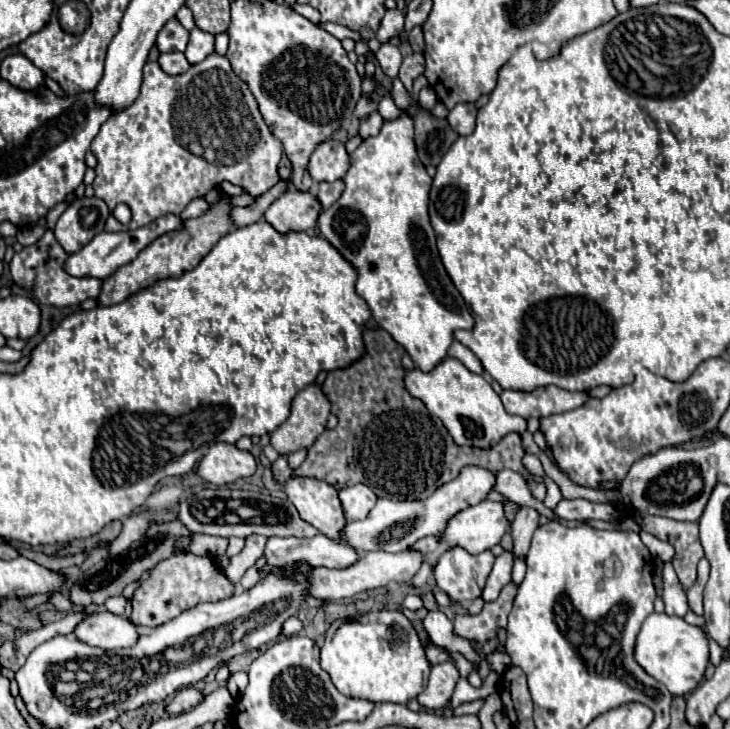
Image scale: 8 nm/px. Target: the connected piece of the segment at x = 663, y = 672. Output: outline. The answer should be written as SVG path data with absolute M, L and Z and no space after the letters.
M650 614L636 640L636 662L656 680L660 680L672 696L684 696L692 692L704 678L706 666L710 662L708 636L702 628L690 626L684 618L668 614Z

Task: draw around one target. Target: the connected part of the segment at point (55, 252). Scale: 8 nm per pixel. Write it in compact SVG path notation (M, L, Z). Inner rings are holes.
M48 230L36 244L26 246L22 252L14 254L14 258L10 262L12 280L14 280L16 286L24 288L26 292L32 292L32 296L38 298L42 304L50 304L50 306L56 306L56 308L78 306L88 298L96 298L100 294L102 280L96 282L96 278L72 278L72 276L68 276L62 270L64 258L68 258L68 254L56 242L52 230Z

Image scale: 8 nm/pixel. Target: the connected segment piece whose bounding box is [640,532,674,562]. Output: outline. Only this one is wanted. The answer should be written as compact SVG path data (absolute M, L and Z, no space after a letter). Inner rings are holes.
M640 532L640 538L642 542L646 544L646 548L652 552L652 558L658 558L662 562L668 562L672 560L674 556L674 548L668 544L668 542L662 541L648 532Z

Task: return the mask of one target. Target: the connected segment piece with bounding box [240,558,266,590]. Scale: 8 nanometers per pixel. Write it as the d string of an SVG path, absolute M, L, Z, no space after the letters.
M260 558L260 560L250 568L250 570L246 570L246 574L242 576L242 582L240 582L240 586L242 586L244 590L250 590L250 588L260 580L258 568L260 568L260 566L264 566L264 564L266 564L266 562L264 562L264 558Z

